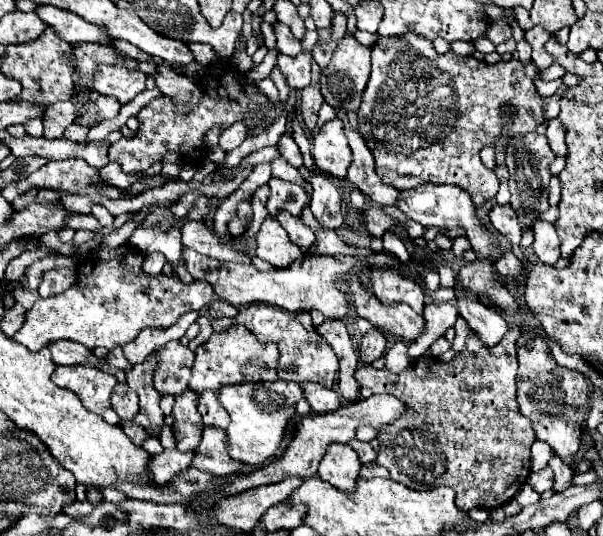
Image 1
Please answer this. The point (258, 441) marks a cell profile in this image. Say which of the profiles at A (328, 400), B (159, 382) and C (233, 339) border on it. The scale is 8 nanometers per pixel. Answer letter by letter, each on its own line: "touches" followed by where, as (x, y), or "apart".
A: touches (302, 391)
B: apart
C: touches (237, 383)

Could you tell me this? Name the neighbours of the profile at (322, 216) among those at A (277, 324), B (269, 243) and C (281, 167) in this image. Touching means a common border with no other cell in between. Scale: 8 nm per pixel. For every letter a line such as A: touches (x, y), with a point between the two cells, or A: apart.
A: apart
B: apart
C: touches (311, 186)

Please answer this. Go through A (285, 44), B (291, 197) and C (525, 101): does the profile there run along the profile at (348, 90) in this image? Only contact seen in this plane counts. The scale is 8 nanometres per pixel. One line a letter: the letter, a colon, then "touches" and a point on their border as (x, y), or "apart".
A: apart
B: apart
C: touches (367, 81)

